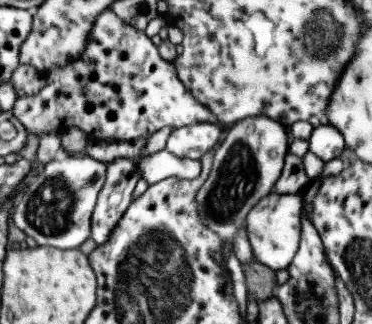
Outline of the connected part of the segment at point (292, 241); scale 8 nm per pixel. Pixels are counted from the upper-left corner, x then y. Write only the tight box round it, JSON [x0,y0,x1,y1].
[245,193,303,271]

